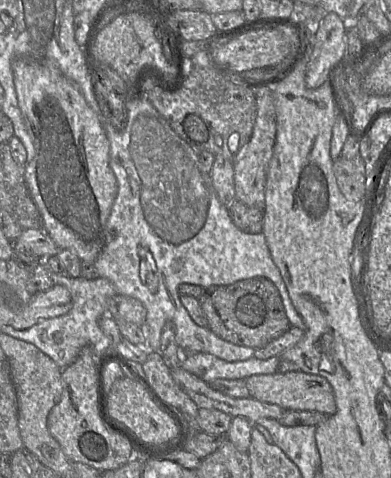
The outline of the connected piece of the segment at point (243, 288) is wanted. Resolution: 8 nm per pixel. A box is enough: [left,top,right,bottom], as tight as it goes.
[198,277,291,349]

